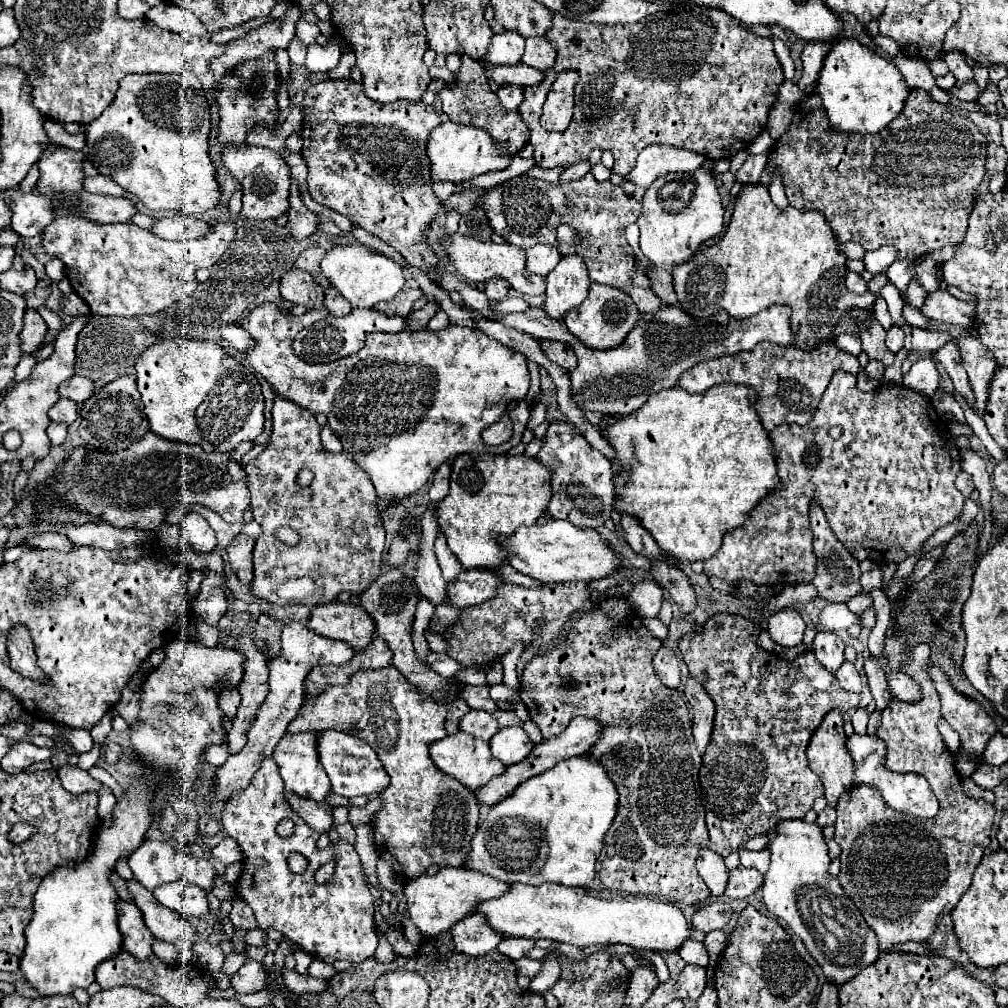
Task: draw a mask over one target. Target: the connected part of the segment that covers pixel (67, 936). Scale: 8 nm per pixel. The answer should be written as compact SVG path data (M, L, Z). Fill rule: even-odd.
M133 778L123 798L113 808L111 824L103 826L101 832L95 834L97 838L93 840L91 852L87 854L87 858L77 864L65 864L65 868L63 866L55 868L49 876L43 878L41 886L37 888L33 896L33 920L25 928L27 946L25 946L25 956L21 958L21 970L27 982L35 990L43 992L45 996L67 996L73 992L73 988L87 988L95 980L95 968L123 950L123 940L121 940L121 932L117 926L119 894L115 892L109 876L111 872L115 872L117 860L129 858L145 842L145 834L155 818L153 792L157 790L159 786L153 780Z

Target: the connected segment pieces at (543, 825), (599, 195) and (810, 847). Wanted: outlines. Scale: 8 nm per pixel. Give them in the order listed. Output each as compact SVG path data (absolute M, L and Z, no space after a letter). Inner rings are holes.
M573 756L559 762L551 770L525 780L521 788L491 808L489 816L479 824L479 830L473 836L473 852L469 854L469 864L465 864L465 868L479 870L509 884L523 882L537 886L555 882L561 886L585 888L595 878L595 862L601 854L603 838L617 814L617 798L615 784L593 756Z
M591 172L585 178L567 184L549 184L529 176L517 176L485 190L477 204L485 210L493 232L503 236L505 242L523 250L535 244L555 244L563 256L573 252L583 256L593 282L613 288L633 282L631 272L635 264L635 252L625 240L625 228L637 222L641 204L635 198L627 198L621 186L597 182ZM561 224L573 226L579 234L579 242L571 246L557 244L557 228Z
M801 818L779 820L775 838L769 842L769 852L771 866L765 874L763 904L805 942L827 980L841 986L859 970L873 964L879 956L877 936L855 904L845 896L839 880L829 874L831 858L827 854L823 828Z

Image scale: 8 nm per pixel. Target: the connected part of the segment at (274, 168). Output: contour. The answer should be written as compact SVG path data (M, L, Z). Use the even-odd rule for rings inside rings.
M225 146L223 150L225 168L243 184L242 209L240 214L246 218L265 220L279 218L289 210L289 166L281 156L267 148L251 146Z

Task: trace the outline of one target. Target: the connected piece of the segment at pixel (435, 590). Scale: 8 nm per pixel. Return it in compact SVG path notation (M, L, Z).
M427 510L421 520L421 542L419 548L415 550L417 566L413 574L413 582L417 584L419 592L431 602L431 604L441 604L445 602L445 580L441 576L441 568L437 564L437 556L433 550L433 542L437 538L437 526L435 526L435 514Z

